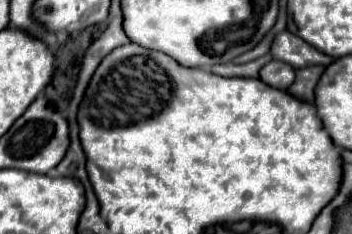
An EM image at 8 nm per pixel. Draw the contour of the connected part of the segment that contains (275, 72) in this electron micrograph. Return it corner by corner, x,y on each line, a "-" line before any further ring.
271,60
267,62
261,70
259,70
259,78
273,86
273,88
279,88
279,90
287,90
291,84
293,84
293,78
295,78
295,72
289,64
285,62
279,62
279,60

